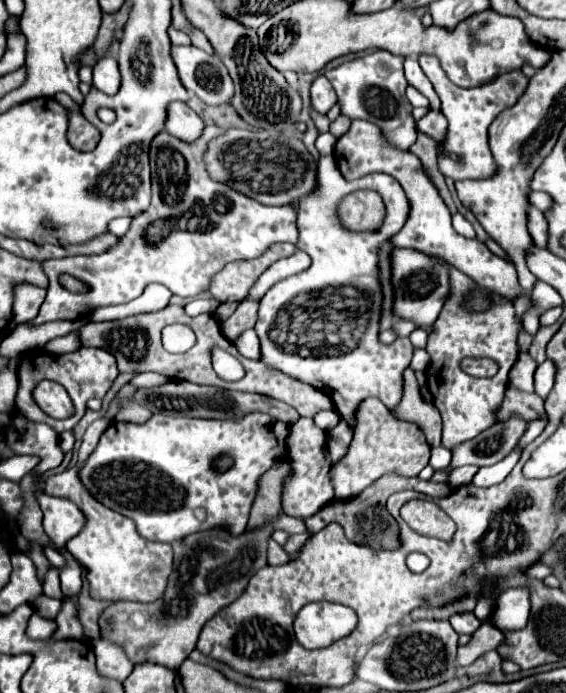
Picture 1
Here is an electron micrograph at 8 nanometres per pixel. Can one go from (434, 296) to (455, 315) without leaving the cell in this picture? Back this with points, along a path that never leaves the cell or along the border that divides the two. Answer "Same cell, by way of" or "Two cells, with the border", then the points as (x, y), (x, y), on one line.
Two cells, with the border (433, 327), (434, 322), (436, 322), (436, 320), (438, 319), (438, 316), (442, 311), (444, 302), (447, 300), (449, 294), (449, 274), (447, 264)

